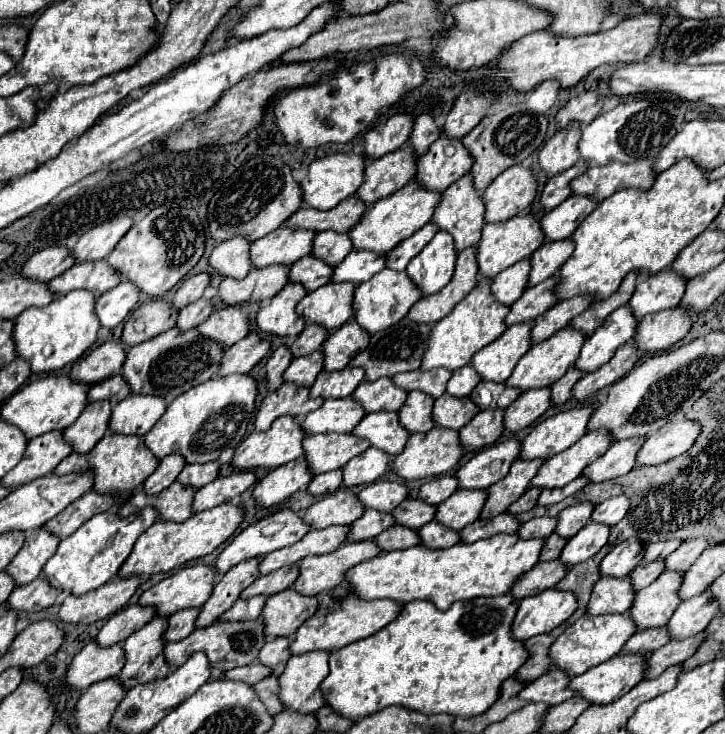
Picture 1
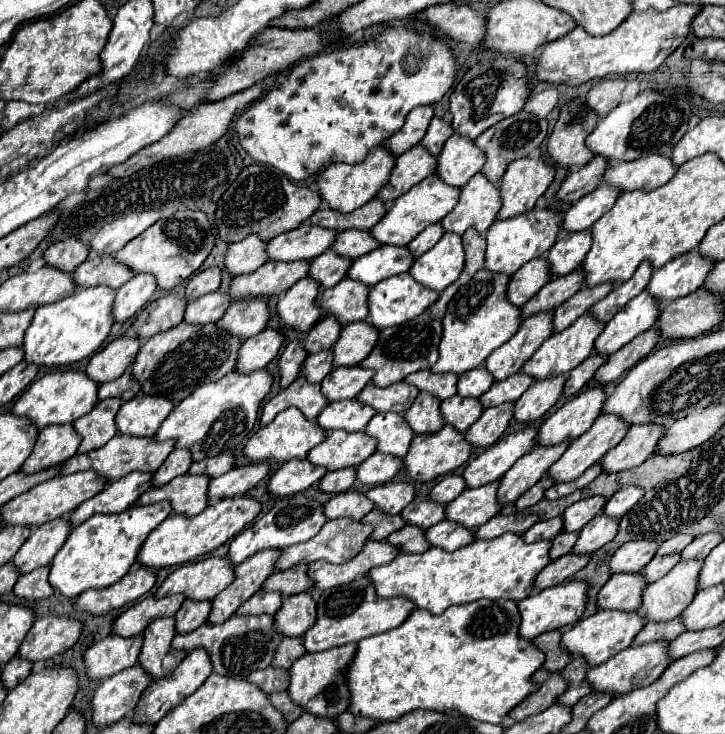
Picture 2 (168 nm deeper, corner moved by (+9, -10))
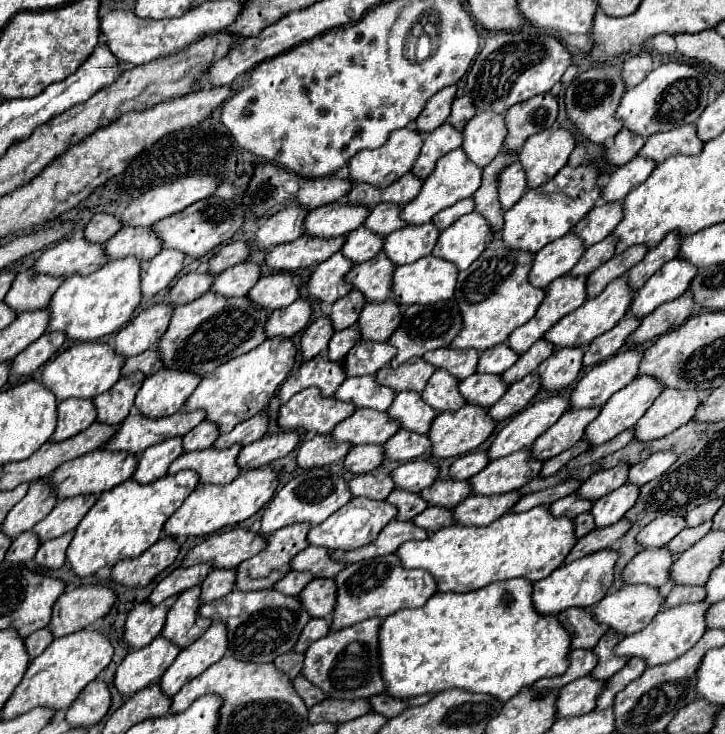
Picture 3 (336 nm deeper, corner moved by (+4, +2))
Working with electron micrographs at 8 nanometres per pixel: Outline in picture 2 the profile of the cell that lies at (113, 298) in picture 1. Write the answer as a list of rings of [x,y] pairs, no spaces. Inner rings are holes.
[[[136,274],[130,282],[118,288],[114,300],[116,322],[126,322],[136,312],[140,312],[148,304],[148,300],[156,294],[156,290],[158,284],[156,284],[156,276],[152,274]]]

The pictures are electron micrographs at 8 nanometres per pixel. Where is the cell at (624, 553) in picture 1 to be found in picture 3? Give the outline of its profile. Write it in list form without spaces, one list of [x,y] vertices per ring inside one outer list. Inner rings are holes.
[[[663,516],[647,524],[637,534],[637,544],[643,550],[651,548],[663,548],[671,538],[675,538],[685,528],[685,520],[681,516]]]

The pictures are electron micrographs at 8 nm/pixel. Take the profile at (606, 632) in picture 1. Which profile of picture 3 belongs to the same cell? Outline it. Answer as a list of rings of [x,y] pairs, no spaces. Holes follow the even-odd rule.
[[[631,584],[607,594],[591,608],[591,616],[599,624],[607,624],[619,636],[629,636],[643,630],[661,608],[663,598],[657,588]]]

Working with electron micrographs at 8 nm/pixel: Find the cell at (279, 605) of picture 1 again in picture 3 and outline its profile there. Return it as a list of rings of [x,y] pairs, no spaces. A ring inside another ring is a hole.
[[[327,578],[311,580],[299,594],[299,600],[309,616],[329,618],[335,604],[335,584]]]

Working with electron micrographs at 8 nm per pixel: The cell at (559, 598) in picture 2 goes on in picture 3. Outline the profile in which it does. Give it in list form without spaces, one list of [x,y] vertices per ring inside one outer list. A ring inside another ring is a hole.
[[[601,550],[595,554],[589,554],[581,560],[575,560],[571,564],[563,564],[557,570],[553,570],[545,580],[539,580],[533,584],[533,606],[541,616],[555,616],[567,608],[591,608],[597,604],[613,584],[613,566],[617,562],[617,554],[613,550]]]

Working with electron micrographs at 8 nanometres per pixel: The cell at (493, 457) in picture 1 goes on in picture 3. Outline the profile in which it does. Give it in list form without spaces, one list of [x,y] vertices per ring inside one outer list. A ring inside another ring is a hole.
[[[551,396],[527,406],[497,432],[493,444],[487,450],[489,460],[497,460],[509,456],[509,452],[529,448],[549,426],[555,424],[555,420],[565,410],[567,410],[565,396]]]

